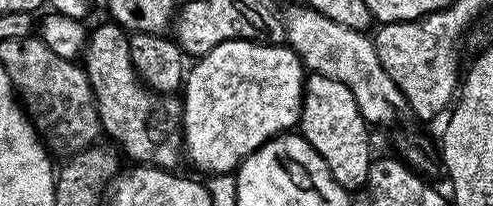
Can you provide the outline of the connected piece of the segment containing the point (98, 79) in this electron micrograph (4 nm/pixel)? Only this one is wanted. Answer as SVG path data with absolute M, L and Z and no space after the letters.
M116 23L108 24L90 32L83 54L83 68L97 100L97 114L104 136L114 137L116 148L122 154L125 152L133 163L176 170L177 164L183 161L182 98L149 88L133 65L130 34Z

